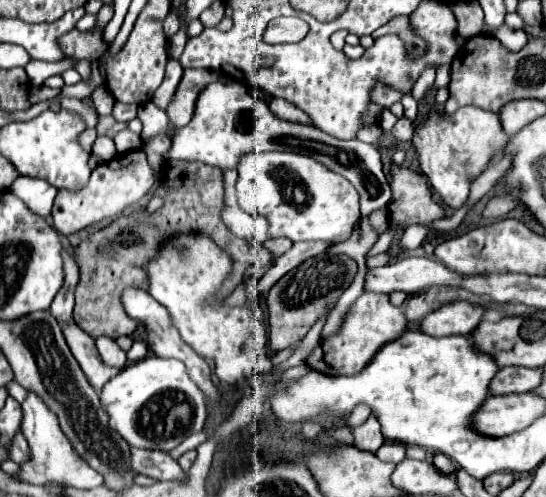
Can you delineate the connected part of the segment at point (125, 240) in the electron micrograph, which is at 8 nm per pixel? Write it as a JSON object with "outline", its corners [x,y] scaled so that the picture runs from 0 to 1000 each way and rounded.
{"outline":[[[304,326],[304,330],[315,330],[315,334],[308,338],[308,346],[300,338],[300,358],[297,358],[293,374],[282,382],[282,394],[300,402],[293,423],[275,431],[275,427],[267,427],[267,419],[256,419],[256,423],[249,423],[249,427],[234,431],[234,435],[220,435],[201,455],[165,471],[158,483],[150,483],[143,495],[136,495],[136,519],[139,519],[139,531],[147,539],[147,567],[139,575],[139,616],[136,616],[132,640],[139,644],[139,652],[150,664],[158,664],[172,680],[179,680],[179,676],[220,680],[220,676],[242,672],[253,660],[253,648],[245,640],[234,640],[234,632],[227,632],[227,616],[220,608],[220,592],[234,575],[256,575],[260,584],[271,584],[271,551],[264,551],[264,527],[275,527],[278,519],[286,519],[293,495],[308,479],[315,479],[322,471],[344,471],[344,467],[374,471],[381,479],[399,483],[399,495],[407,503],[418,503],[418,511],[425,515],[425,547],[410,563],[410,575],[399,584],[396,600],[418,596],[432,575],[440,575],[440,567],[447,563],[447,555],[451,555],[458,535],[491,535],[495,523],[498,523],[498,511],[491,503],[469,499],[469,495],[454,491],[451,483],[432,479],[403,447],[403,423],[410,419],[410,402],[407,402],[407,394],[410,394],[410,366],[407,366],[407,342],[403,338],[374,334],[370,326]]]}

